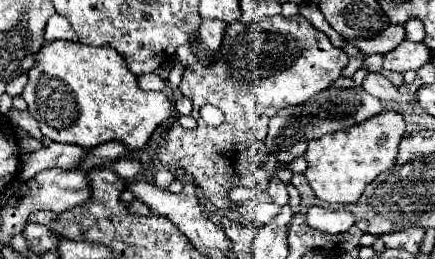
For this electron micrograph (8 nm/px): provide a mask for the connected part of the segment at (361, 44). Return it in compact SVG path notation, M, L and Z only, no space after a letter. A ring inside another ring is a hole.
M388 25L382 33L378 33L372 39L354 39L352 45L362 55L374 55L374 53L386 53L392 51L398 43L404 41L404 27L402 25Z

